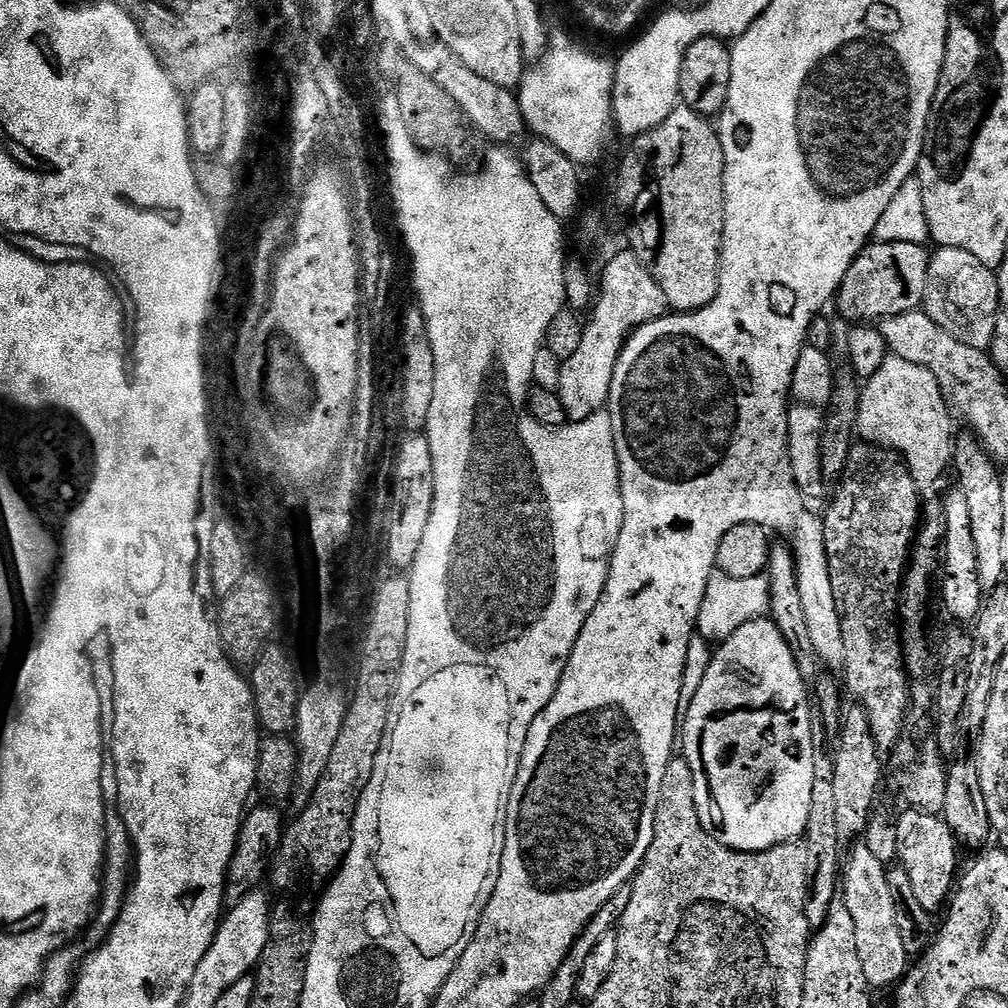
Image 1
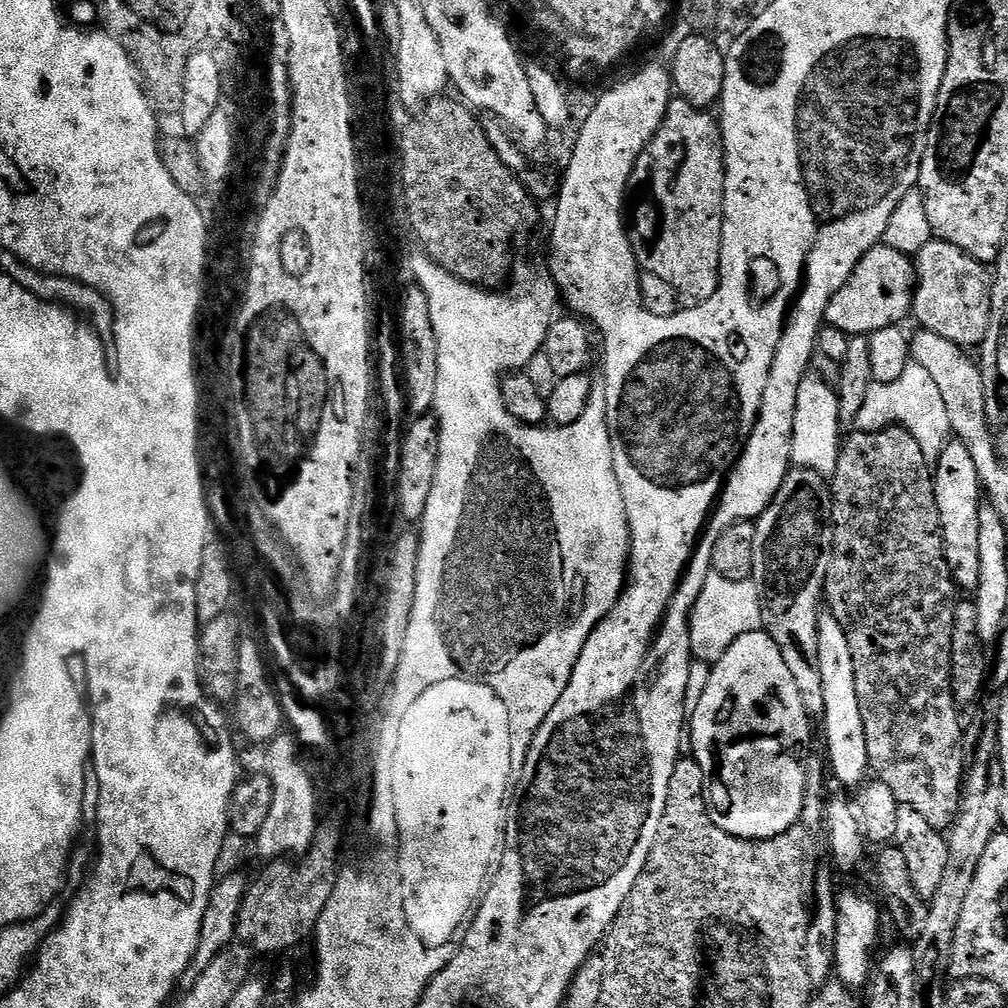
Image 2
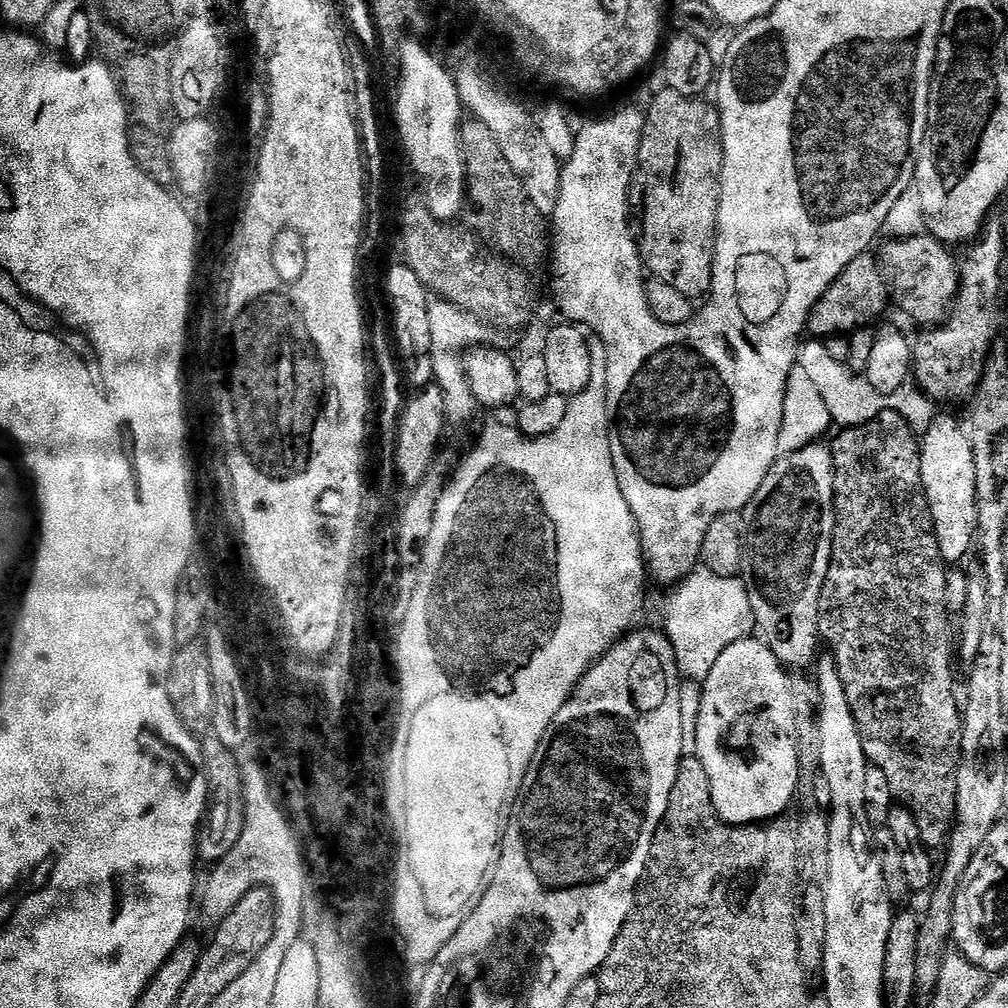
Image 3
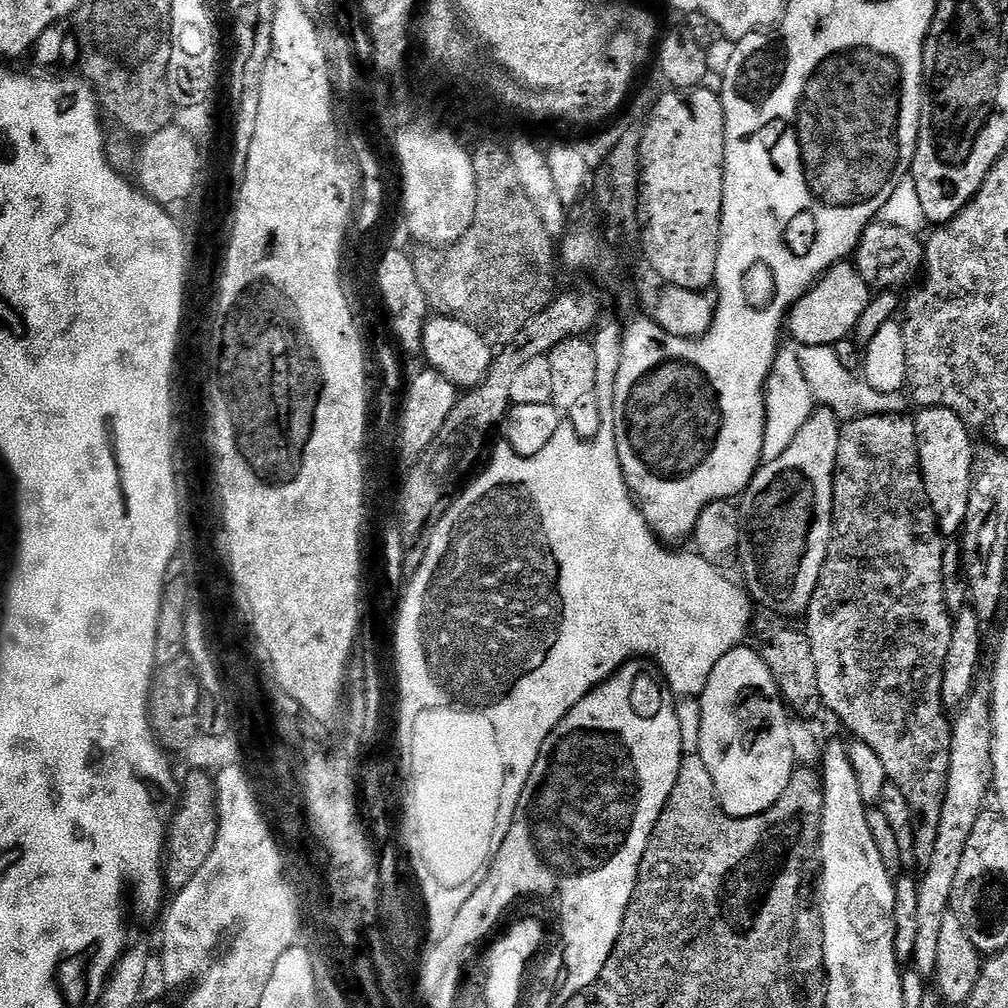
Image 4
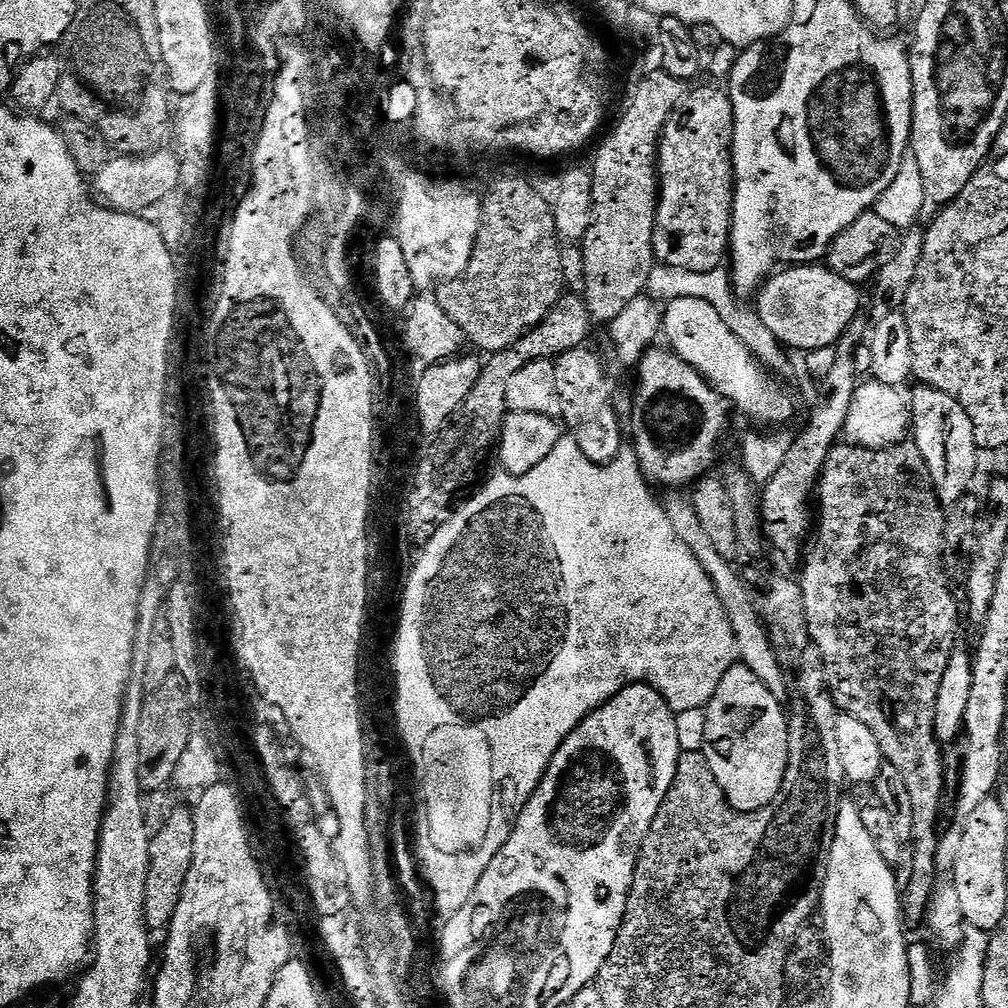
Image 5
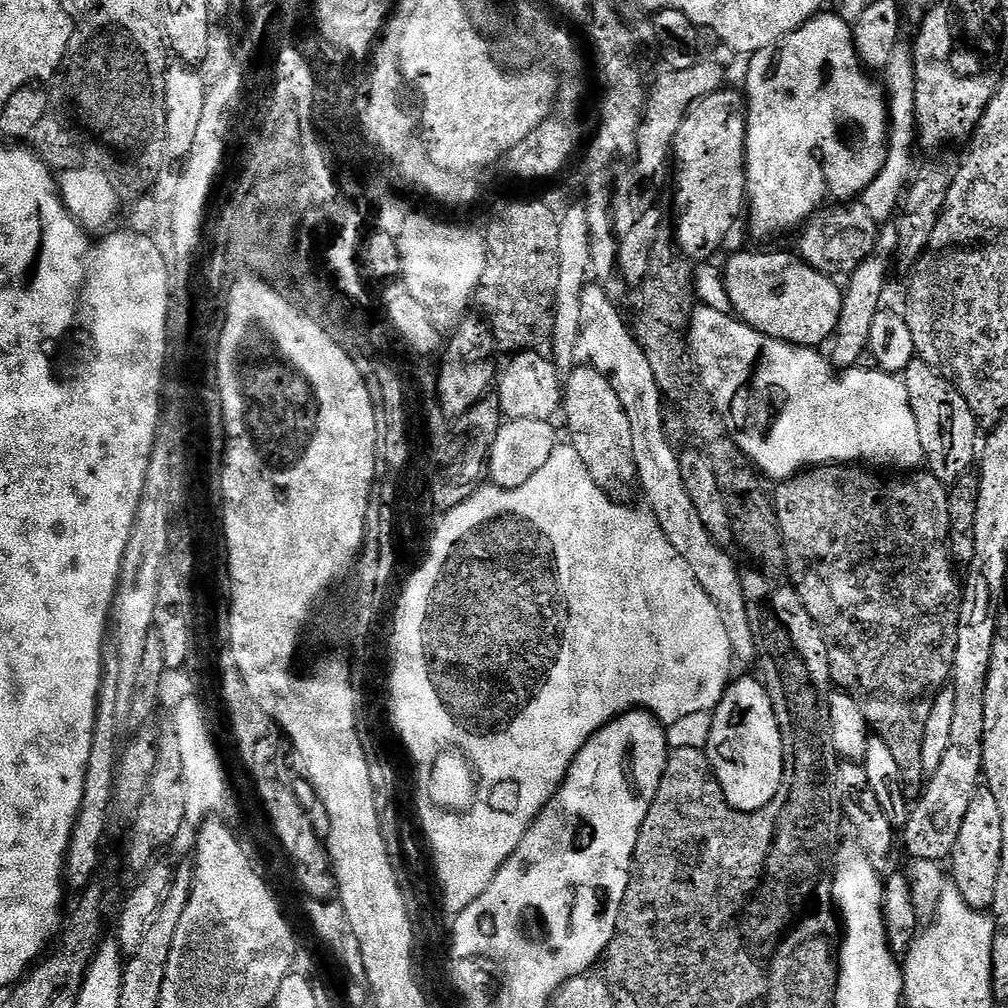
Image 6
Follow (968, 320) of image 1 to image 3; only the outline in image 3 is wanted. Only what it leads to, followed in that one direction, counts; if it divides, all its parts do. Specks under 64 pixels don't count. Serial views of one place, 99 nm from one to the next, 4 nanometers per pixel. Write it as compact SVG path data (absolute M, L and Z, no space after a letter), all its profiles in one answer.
M925 234L915 236L909 240L889 239L888 245L881 252L878 252L880 269L884 275L884 280L888 283L891 299L902 311L908 312L908 316L920 326L935 326L947 317L952 303L960 293L960 264L951 256L949 245L936 240L932 235Z

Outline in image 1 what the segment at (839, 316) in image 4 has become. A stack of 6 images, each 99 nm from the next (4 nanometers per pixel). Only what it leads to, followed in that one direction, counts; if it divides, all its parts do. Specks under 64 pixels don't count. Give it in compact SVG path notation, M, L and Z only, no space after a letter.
M879 242L869 243L868 247L863 248L860 253L854 258L854 262L850 266L850 270L846 270L846 278L840 284L840 291L835 297L834 304L840 307L840 312L846 319L852 320L848 322L879 322L897 316L898 314L906 314L907 312L917 311L924 303L924 295L928 289L928 261L930 252L923 244L915 244L914 242Z

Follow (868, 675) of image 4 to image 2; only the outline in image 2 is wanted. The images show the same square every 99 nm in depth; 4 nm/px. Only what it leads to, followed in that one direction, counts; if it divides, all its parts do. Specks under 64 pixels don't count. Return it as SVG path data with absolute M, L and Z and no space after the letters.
M899 426L891 428L879 428L877 432L861 432L853 431L853 436L845 435L840 445L840 453L837 456L836 473L830 479L830 527L832 529L832 553L828 559L828 573L824 579L824 595L827 611L831 612L834 618L838 618L838 626L842 626L842 630L846 632L846 643L850 646L850 655L854 658L854 686L858 690L858 706L862 710L862 726L866 730L866 754L868 755L868 766L871 775L875 779L886 782L886 786L890 786L890 790L894 793L894 798L898 798L898 802L905 808L914 810L917 814L922 814L922 818L926 818L926 822L930 822L930 826L934 826L934 830L947 833L951 829L954 818L960 809L960 793L962 791L962 783L966 771L966 755L963 750L963 732L965 725L960 722L961 709L957 707L954 698L951 696L951 632L955 624L955 608L958 605L958 589L956 581L952 575L948 573L948 563L944 557L944 543L940 537L940 515L938 514L938 506L936 505L936 496L932 493L932 485L929 483L933 479L934 472L930 467L930 462L922 454L922 446L918 446L918 442L914 442L914 434L910 434Z

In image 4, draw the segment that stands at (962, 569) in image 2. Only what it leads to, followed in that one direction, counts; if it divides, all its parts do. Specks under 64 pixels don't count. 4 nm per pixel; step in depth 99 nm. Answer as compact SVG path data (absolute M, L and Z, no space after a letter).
M925 408L917 411L914 419L916 421L916 441L920 447L920 472L924 476L924 485L930 506L936 515L936 525L945 537L952 536L961 531L966 522L966 506L970 503L970 486L972 485L972 461L974 459L973 433L954 414L945 408Z

